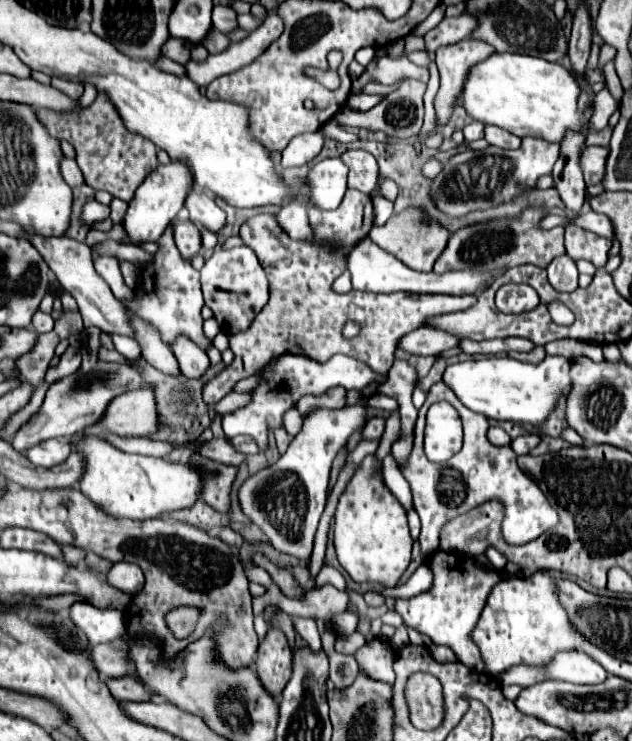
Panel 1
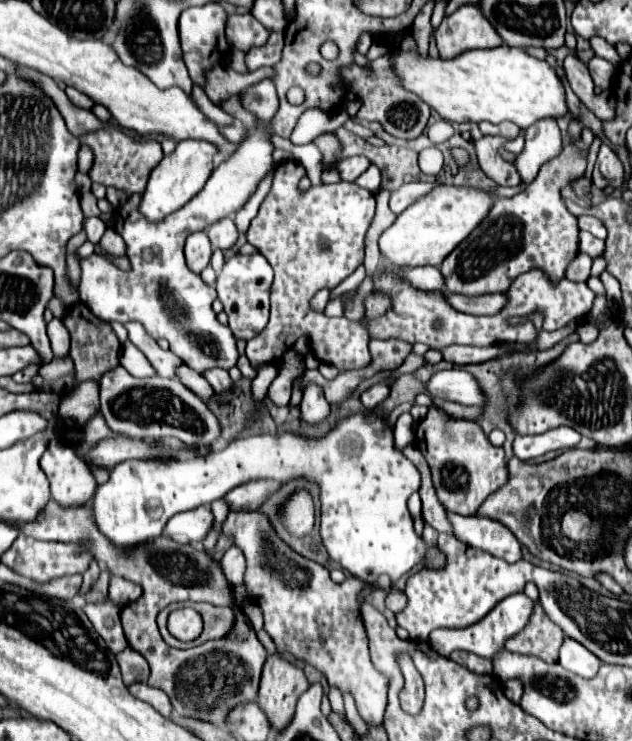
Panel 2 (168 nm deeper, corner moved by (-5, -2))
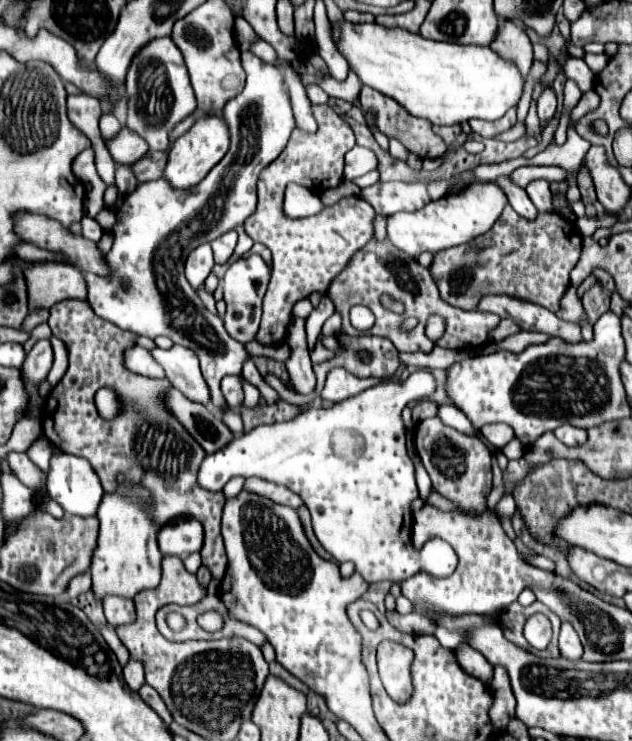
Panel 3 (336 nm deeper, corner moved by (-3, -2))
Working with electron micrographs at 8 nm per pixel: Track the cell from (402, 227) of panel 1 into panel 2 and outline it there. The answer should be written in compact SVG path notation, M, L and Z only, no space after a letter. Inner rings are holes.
M436 187L428 195L416 199L396 221L380 235L380 253L386 263L392 265L408 265L408 267L422 267L432 265L440 267L444 257L462 241L466 239L474 227L486 217L492 205L492 197L468 189L468 187Z

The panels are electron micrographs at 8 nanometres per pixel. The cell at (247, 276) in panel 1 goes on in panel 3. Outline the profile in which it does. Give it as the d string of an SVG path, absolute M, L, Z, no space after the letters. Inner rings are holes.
M260 255L242 257L242 259L234 261L230 265L230 269L226 271L226 275L222 279L224 301L228 305L226 315L224 315L224 325L226 325L226 331L230 333L232 339L242 341L242 343L256 339L260 315L262 315L262 299L264 299L268 281L270 281L270 273L268 273L268 267Z

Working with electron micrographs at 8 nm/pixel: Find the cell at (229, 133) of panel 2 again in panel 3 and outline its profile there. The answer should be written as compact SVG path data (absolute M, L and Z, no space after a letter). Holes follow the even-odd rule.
M122 129L112 141L106 141L106 147L116 163L136 163L148 151L142 137L136 137L130 129Z

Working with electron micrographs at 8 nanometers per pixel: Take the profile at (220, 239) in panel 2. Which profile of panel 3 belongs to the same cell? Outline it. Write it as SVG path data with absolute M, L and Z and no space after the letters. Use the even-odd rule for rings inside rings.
M228 231L224 233L222 237L218 237L216 241L212 241L212 249L214 249L214 261L218 265L226 263L232 253L234 253L234 247L236 247L236 241L238 241L238 233L236 231Z

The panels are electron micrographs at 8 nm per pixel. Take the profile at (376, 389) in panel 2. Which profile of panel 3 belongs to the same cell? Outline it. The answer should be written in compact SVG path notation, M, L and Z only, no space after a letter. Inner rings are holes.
M336 367L326 375L326 385L324 385L320 397L326 401L332 401L332 403L338 403L338 401L344 401L344 399L368 389L370 385L378 385L378 383L382 383L382 379L372 379L372 377L360 379L360 377L354 377L352 373L348 373L346 369Z

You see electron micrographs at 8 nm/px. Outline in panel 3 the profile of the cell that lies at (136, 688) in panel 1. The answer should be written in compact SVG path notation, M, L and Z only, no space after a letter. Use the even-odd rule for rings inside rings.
M144 685L138 693L140 693L140 697L144 699L144 703L146 703L146 705L150 705L150 707L152 707L160 717L162 717L164 725L170 725L170 723L172 723L172 715L168 713L168 709L166 709L164 701L158 697L158 693L156 693L150 685Z

